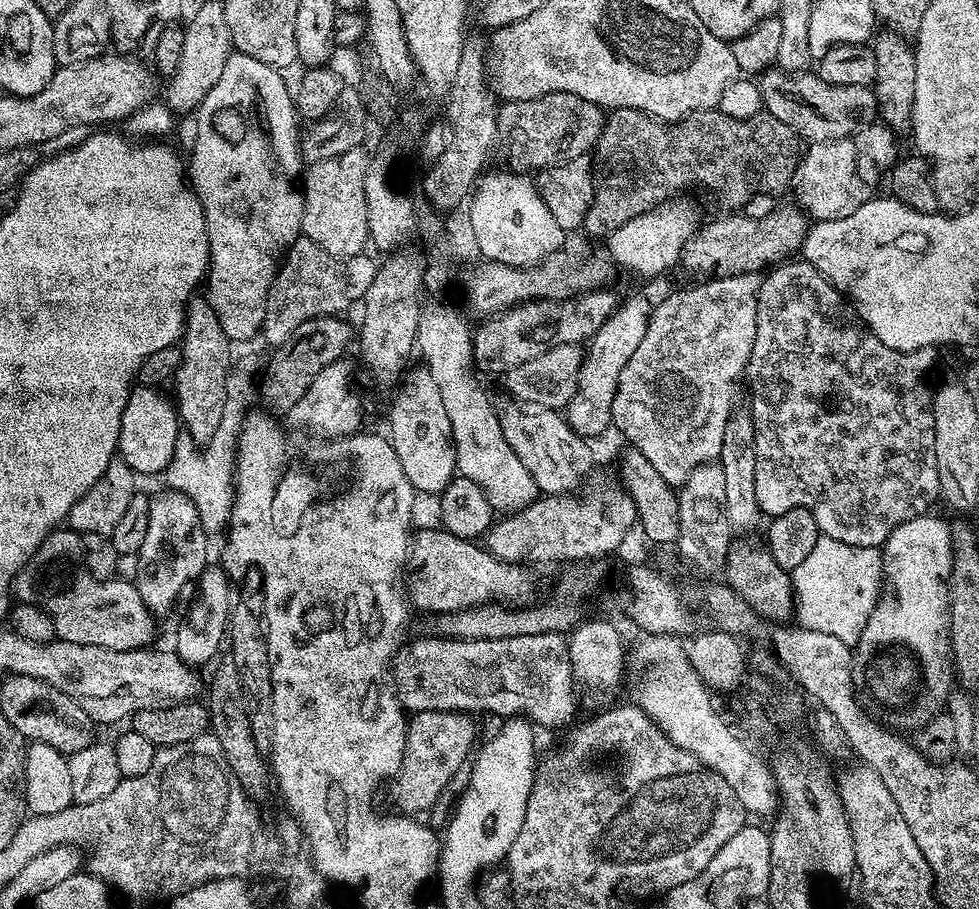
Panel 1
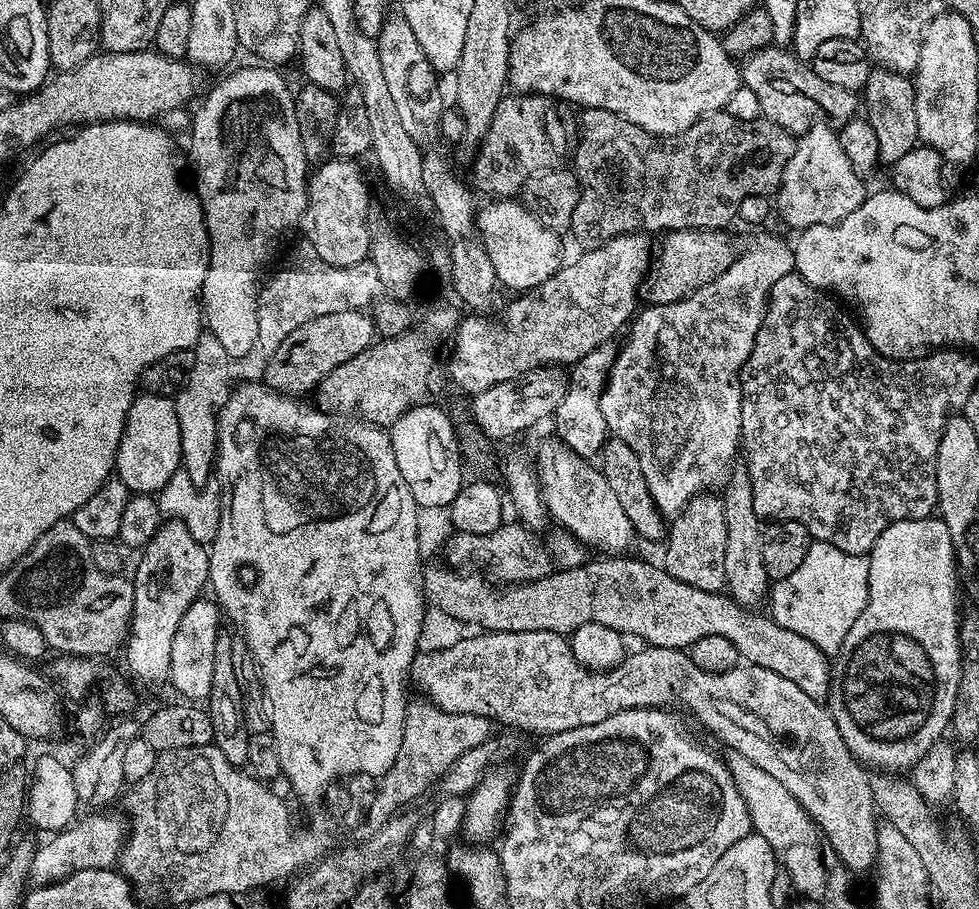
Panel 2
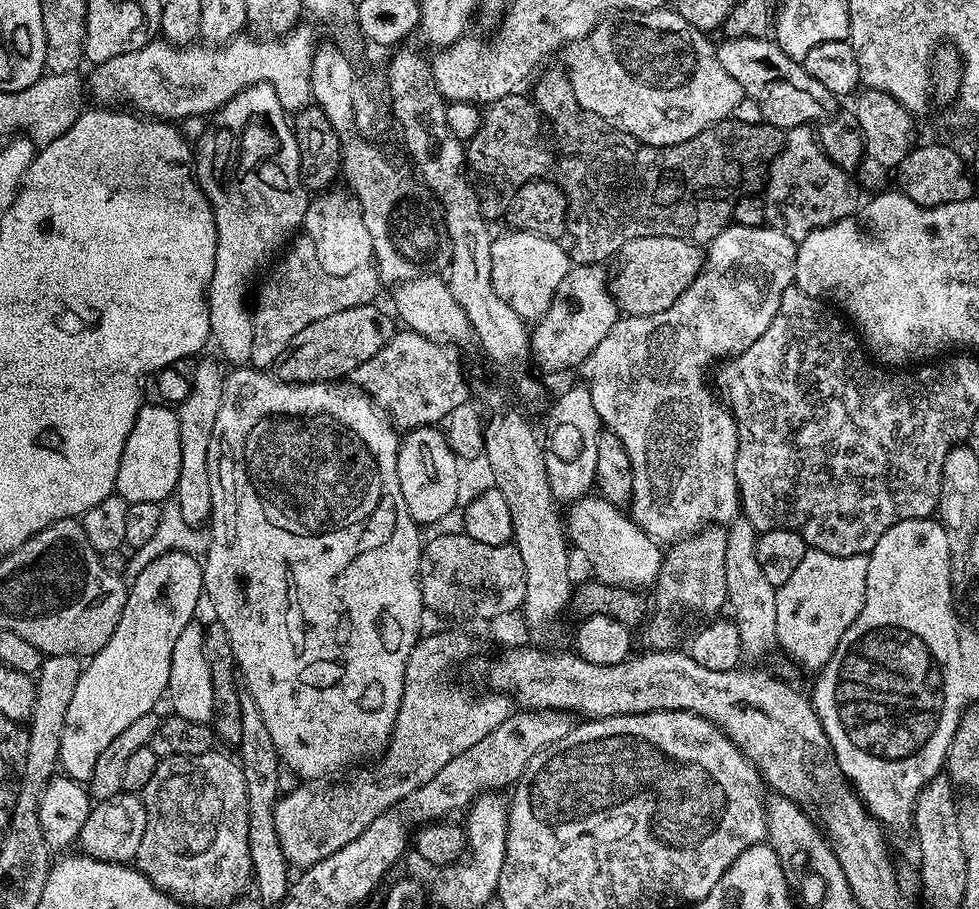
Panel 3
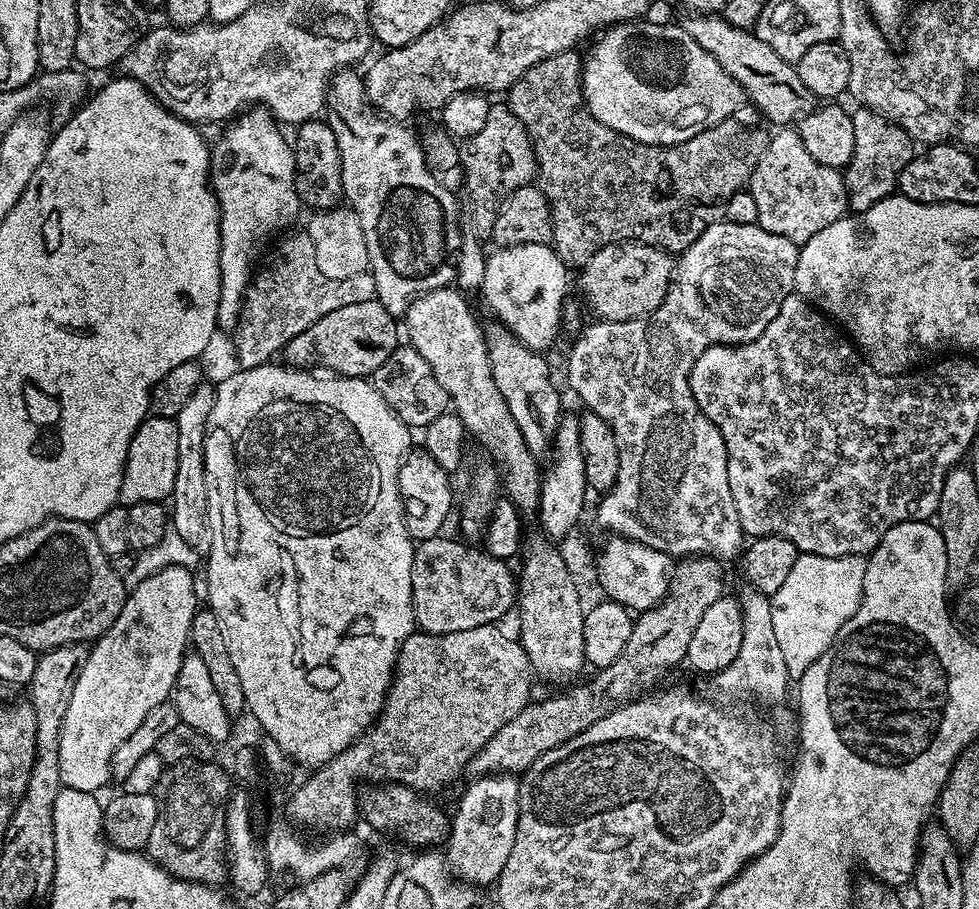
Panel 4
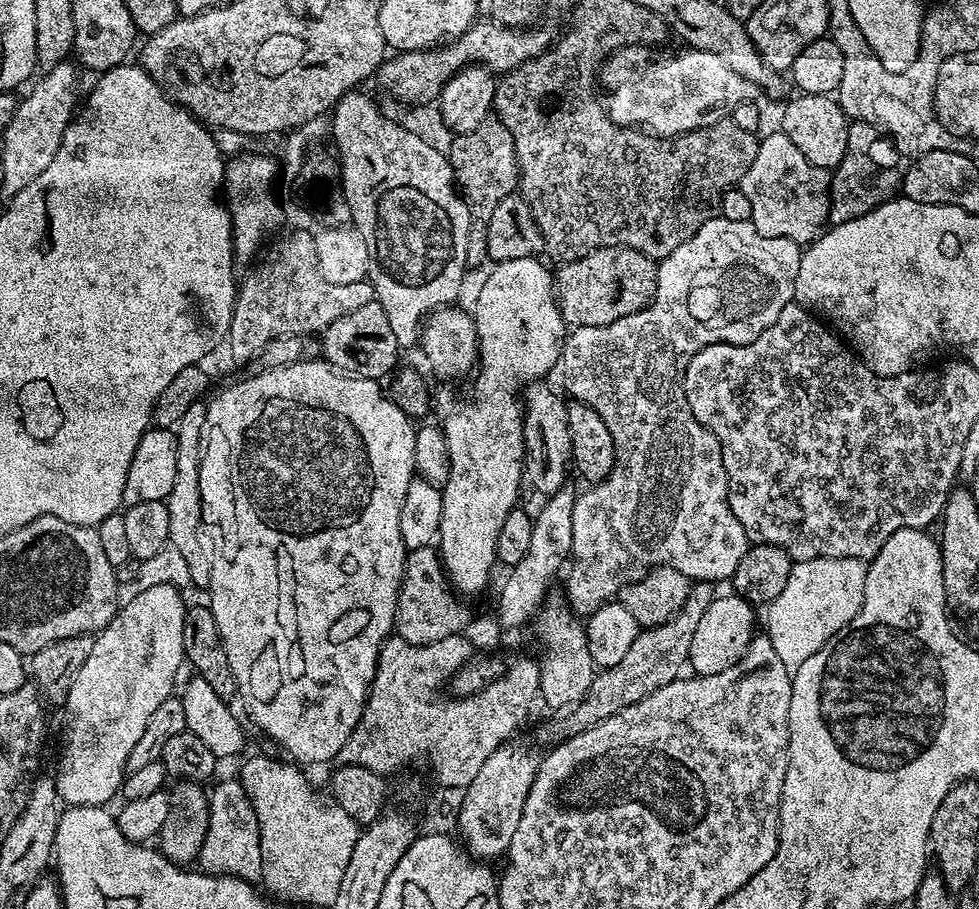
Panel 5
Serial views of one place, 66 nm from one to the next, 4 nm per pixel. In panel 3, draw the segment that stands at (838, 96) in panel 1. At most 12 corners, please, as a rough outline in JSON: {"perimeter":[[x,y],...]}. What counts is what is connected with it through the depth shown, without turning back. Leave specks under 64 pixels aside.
{"perimeter":[[724,38],[722,70],[787,130],[833,115],[834,97],[775,39]]}

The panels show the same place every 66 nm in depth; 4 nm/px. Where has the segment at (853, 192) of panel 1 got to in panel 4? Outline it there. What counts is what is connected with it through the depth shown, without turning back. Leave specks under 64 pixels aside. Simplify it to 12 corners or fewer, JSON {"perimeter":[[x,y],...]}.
{"perimeter":[[780,126],[746,189],[797,246],[849,211],[841,169]]}

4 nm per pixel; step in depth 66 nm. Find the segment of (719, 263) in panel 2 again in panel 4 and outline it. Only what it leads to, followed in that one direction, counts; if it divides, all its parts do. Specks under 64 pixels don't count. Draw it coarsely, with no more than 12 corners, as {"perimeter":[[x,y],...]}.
{"perimeter":[[602,246],[579,272],[593,317],[639,320],[674,276],[663,248]]}

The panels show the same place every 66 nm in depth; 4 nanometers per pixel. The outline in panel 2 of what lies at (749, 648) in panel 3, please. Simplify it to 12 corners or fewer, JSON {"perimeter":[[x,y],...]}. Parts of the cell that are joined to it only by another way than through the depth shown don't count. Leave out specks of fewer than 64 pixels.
{"perimeter":[[747,467],[723,487],[726,592],[756,610],[769,595],[762,518]]}

